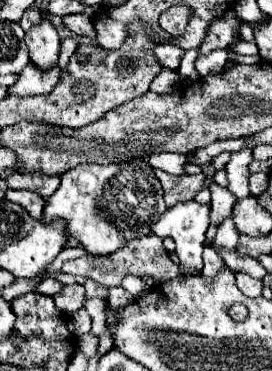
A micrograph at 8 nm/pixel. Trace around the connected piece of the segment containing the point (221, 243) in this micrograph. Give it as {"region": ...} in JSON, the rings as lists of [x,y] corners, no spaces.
{"region":[[[227,218],[227,220],[219,226],[219,230],[217,230],[217,236],[215,236],[215,240],[213,240],[213,248],[217,246],[217,248],[233,250],[233,248],[237,246],[237,238],[239,238],[239,234],[237,234],[235,230],[237,230],[237,228],[235,228],[235,224],[233,224],[233,218]]]}

